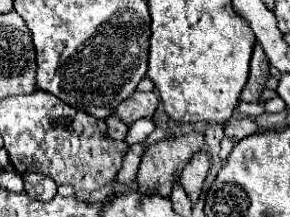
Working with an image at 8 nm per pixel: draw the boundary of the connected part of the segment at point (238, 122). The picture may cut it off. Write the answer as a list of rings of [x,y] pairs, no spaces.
[[[233,117],[233,119],[229,119],[225,123],[225,137],[221,141],[221,153],[219,153],[221,161],[227,161],[233,145],[237,145],[243,137],[249,137],[249,135],[253,135],[257,131],[261,131],[259,125],[249,117]]]

